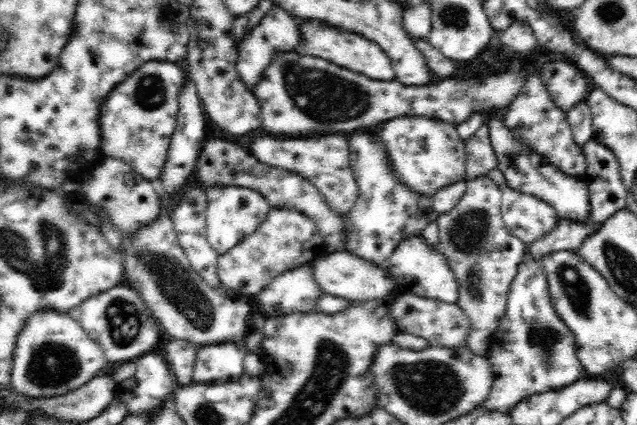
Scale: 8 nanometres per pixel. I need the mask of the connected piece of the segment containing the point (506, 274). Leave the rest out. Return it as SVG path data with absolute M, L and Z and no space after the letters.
M484 175L468 180L465 195L456 206L437 216L438 248L456 277L459 286L457 304L472 321L472 332L465 346L486 356L490 338L507 307L509 284L528 248L528 244L507 231L501 205L502 191Z

